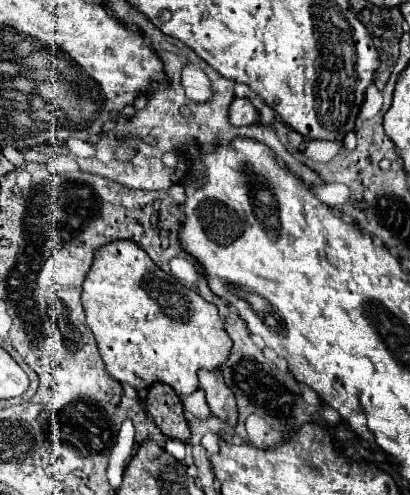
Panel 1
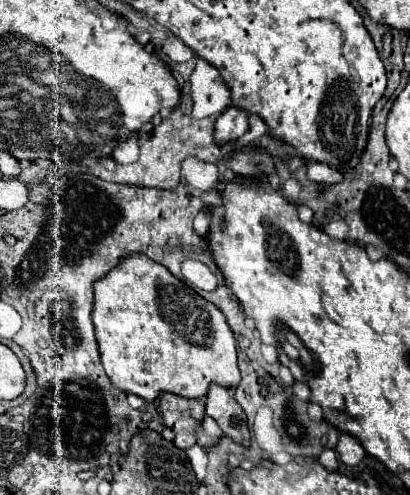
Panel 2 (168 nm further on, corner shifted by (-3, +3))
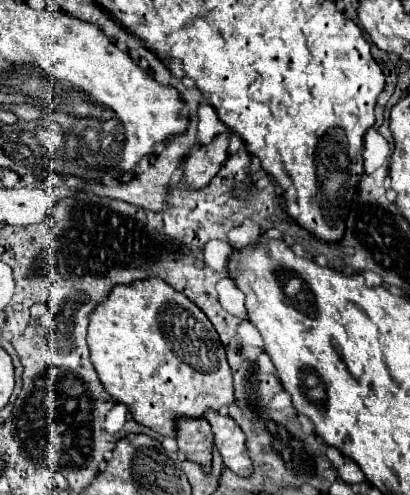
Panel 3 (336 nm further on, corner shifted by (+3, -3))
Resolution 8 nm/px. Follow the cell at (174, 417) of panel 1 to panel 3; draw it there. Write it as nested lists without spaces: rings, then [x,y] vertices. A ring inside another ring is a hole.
[[[178,420],[178,448],[186,456],[186,460],[196,462],[202,466],[204,472],[210,472],[212,468],[212,450],[214,450],[214,434],[210,430],[210,424],[200,420]]]

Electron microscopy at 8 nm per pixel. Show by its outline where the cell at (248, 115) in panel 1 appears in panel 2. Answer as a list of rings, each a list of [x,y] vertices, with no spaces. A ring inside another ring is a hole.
[[[228,106],[216,120],[216,142],[234,142],[248,130],[248,112],[238,106]]]

